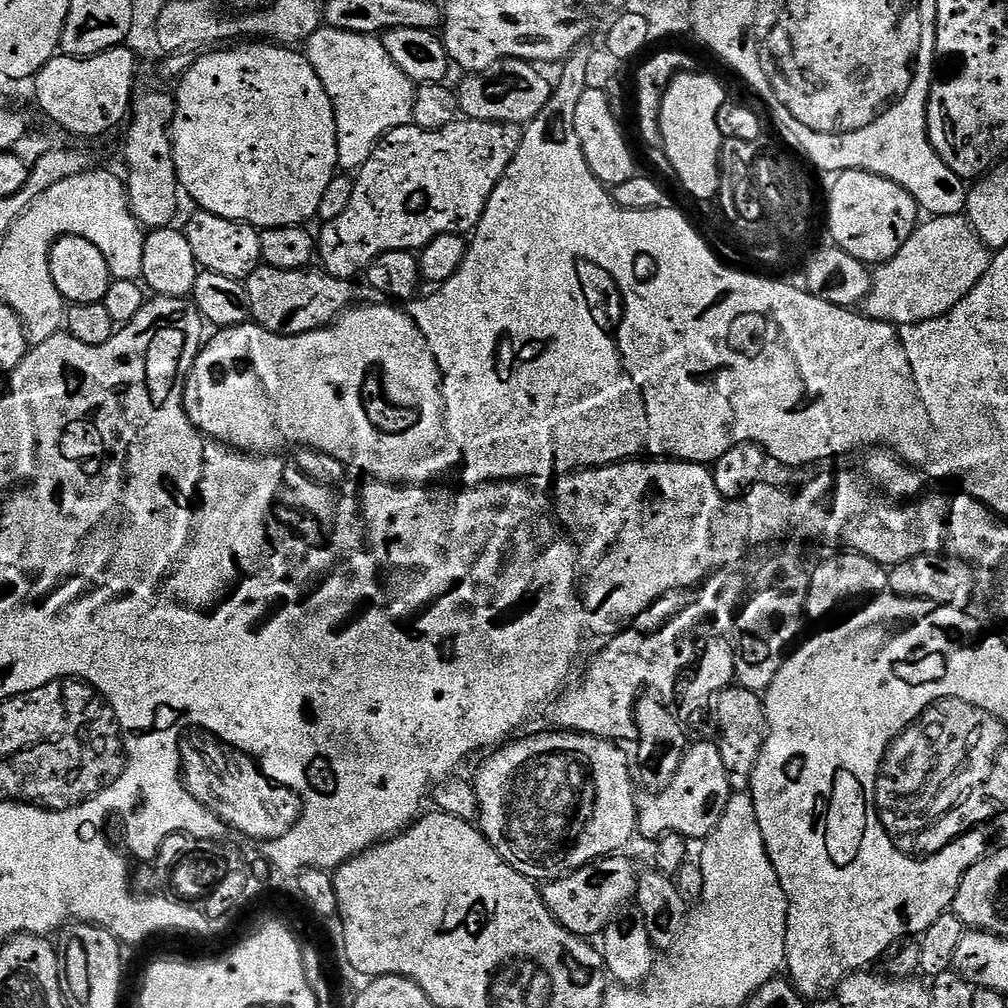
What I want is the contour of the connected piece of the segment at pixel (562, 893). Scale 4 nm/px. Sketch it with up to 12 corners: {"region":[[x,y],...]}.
{"region":[[613,854],[547,881],[544,905],[596,938],[633,903],[638,868]]}

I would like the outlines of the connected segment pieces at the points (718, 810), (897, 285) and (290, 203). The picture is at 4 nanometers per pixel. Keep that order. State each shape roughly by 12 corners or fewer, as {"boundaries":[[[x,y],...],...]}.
{"boundaries":[[[719,743],[687,749],[665,789],[639,801],[639,835],[703,842],[732,787]],[[967,215],[925,219],[872,272],[871,320],[946,314],[990,270]],[[303,51],[197,55],[174,92],[179,187],[257,230],[338,175]]]}

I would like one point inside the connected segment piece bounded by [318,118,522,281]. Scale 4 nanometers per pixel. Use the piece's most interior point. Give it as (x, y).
(418, 184)

